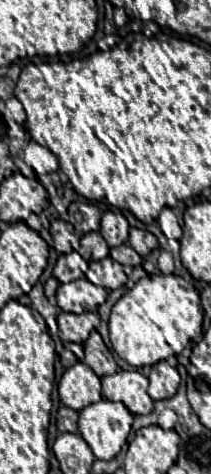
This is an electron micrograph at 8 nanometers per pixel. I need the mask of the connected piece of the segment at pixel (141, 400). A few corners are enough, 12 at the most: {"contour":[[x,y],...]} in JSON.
{"contour":[[136,370],[102,376],[102,398],[150,414],[148,378]]}

